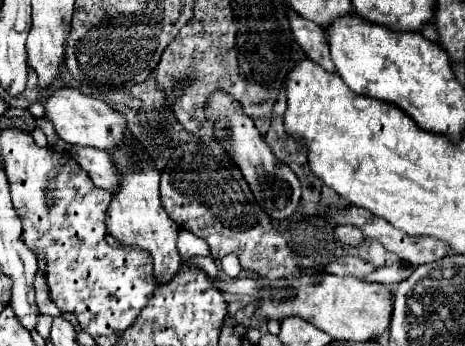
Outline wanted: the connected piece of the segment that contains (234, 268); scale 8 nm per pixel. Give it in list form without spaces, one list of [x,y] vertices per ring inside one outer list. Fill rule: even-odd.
[[[233,253],[230,254],[230,257],[224,257],[224,261],[220,261],[220,267],[222,267],[222,271],[224,271],[228,277],[232,277],[232,279],[236,279],[238,273],[242,271],[242,269],[240,269],[240,263],[238,263],[238,257]]]

